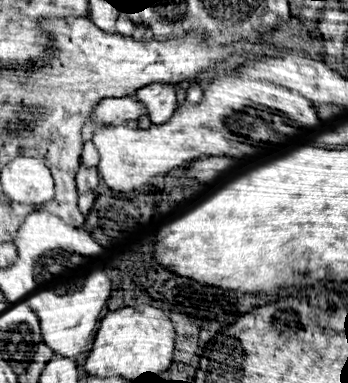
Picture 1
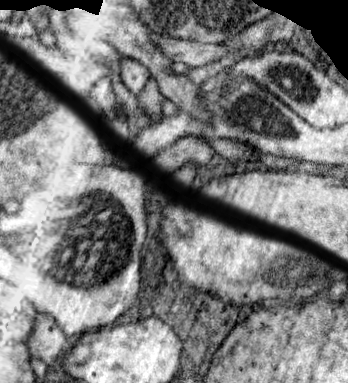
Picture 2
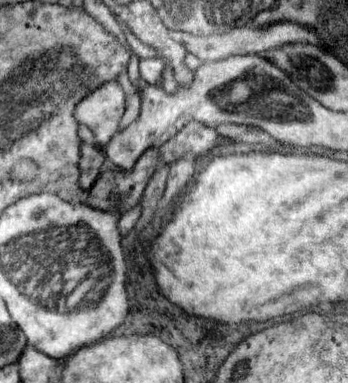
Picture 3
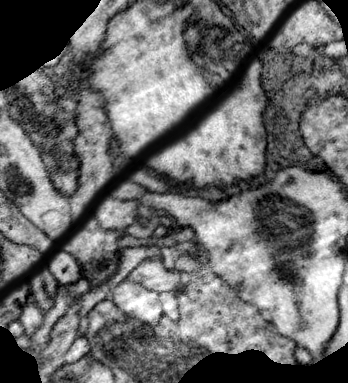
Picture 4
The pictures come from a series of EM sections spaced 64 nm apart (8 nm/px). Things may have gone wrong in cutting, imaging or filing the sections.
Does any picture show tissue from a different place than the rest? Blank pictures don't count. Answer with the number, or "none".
none

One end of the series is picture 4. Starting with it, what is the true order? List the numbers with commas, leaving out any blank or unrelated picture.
4, 2, 3, 1

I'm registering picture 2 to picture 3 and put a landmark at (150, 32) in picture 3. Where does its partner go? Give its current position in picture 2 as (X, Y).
(137, 39)

